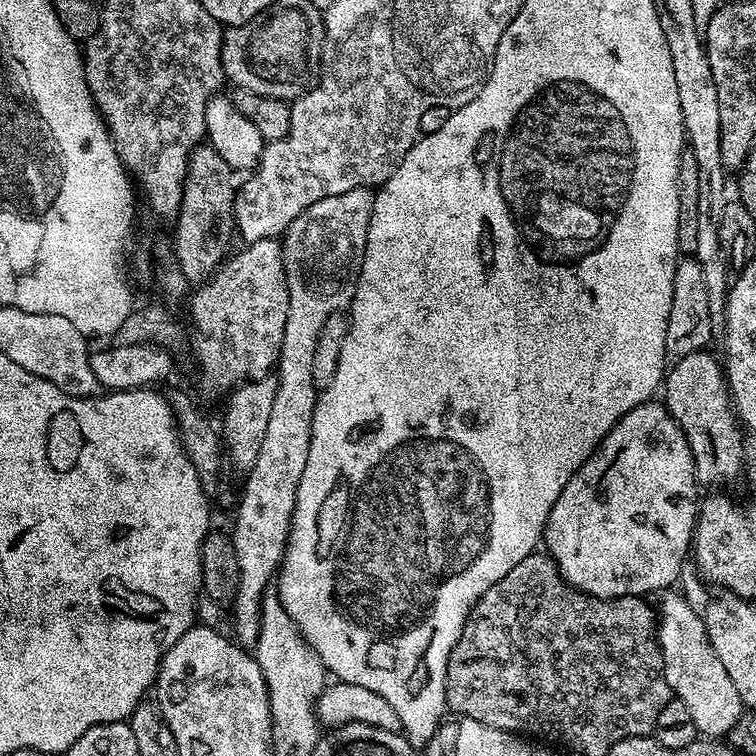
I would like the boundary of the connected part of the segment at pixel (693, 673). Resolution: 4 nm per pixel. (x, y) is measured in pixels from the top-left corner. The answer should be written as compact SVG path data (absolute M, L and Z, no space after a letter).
M668 590L659 597L658 604L658 647L662 653L662 675L672 687L675 699L684 703L690 709L690 715L694 717L694 726L697 733L704 738L724 738L738 722L740 713L745 711L744 704L740 701L738 690L734 690L734 682L730 682L730 674L726 674L726 666L718 662L718 658L712 649L712 643L708 640L703 615L696 612L688 605L684 596L679 596L676 590Z

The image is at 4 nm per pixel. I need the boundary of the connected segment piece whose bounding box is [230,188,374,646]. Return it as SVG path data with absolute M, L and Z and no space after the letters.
M355 188L346 190L346 194L322 198L322 202L314 202L314 206L302 210L282 237L288 309L286 334L282 334L280 359L274 369L274 406L258 458L254 458L254 466L243 477L244 489L238 492L235 505L236 521L230 527L234 554L238 554L238 594L230 611L234 639L241 646L255 645L260 633L262 598L284 562L298 482L310 452L310 426L318 395L314 386L314 349L326 318L344 312L356 293L366 250L366 230L370 230L373 195L371 188Z

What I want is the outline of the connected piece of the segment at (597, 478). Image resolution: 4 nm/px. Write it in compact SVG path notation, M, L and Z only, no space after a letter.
M649 402L634 406L624 415L616 425L608 431L606 438L600 443L600 447L582 462L582 466L566 482L562 494L558 494L558 502L550 510L550 514L544 523L544 534L542 537L543 547L547 555L552 557L556 563L556 568L560 571L564 581L579 592L586 593L587 596L597 596L603 600L609 600L615 596L643 596L647 597L648 592L663 593L671 589L672 584L680 576L680 571L684 568L684 559L689 559L690 549L694 544L694 533L696 530L696 518L698 515L698 485L696 483L696 471L694 470L694 458L690 454L690 446L682 434L682 430L674 422L674 418L669 414L668 409L660 402Z

